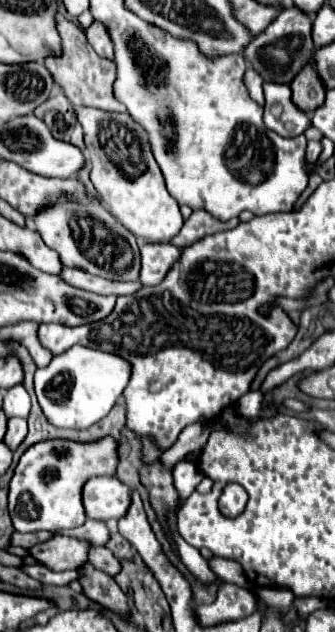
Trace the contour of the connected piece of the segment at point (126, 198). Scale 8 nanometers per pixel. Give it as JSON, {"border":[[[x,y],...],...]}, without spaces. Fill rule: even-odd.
{"border":[[[75,106],[75,116],[83,126],[85,146],[91,154],[91,182],[107,210],[127,230],[149,238],[151,242],[167,242],[179,234],[183,216],[179,212],[179,204],[165,188],[165,180],[153,158],[147,132],[129,114]]]}

